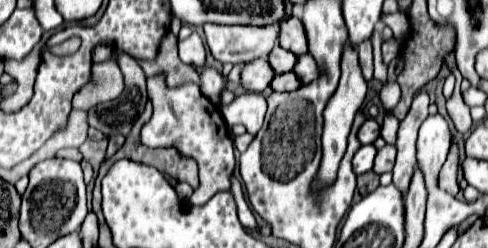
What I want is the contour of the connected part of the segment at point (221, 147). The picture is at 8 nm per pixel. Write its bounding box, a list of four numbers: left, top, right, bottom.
[140,74,236,205]

